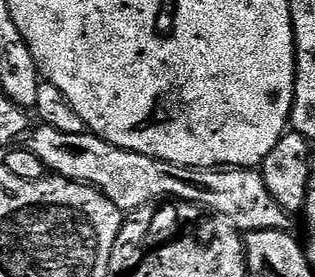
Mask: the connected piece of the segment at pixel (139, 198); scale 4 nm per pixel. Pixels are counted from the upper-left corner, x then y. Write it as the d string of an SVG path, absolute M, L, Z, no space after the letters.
M39 126L34 132L35 129L30 133L29 147L37 154L37 158L41 158L41 162L45 162L48 173L96 188L124 214L154 205L154 200L184 200L187 204L200 204L201 207L208 208L208 213L216 216L228 216L240 234L261 230L285 232L292 227L292 213L277 206L273 194L269 194L269 186L265 186L262 171L253 168L177 166L164 160L149 158L145 154L137 154L133 150L121 150L121 146L113 146L88 131L64 134L62 130Z

